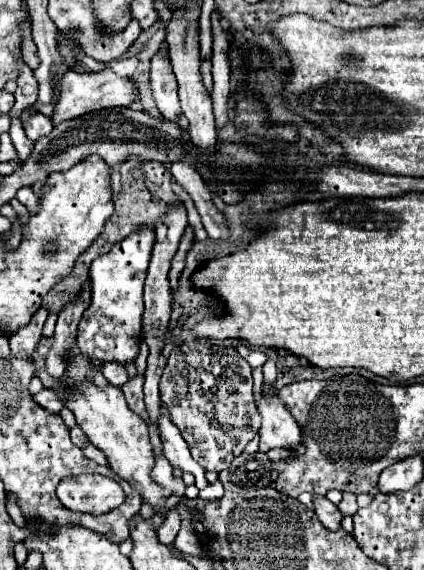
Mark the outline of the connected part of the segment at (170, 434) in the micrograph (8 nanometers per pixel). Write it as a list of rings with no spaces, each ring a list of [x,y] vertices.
[[[162,408],[162,416],[160,416],[160,438],[162,438],[162,452],[168,458],[168,462],[174,468],[180,468],[182,472],[190,472],[196,478],[196,488],[204,490],[208,486],[206,480],[206,470],[192,458],[190,448],[186,446],[184,438],[180,436],[180,430],[170,422],[168,412]]]

